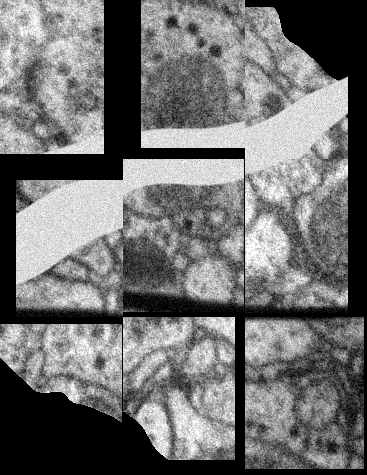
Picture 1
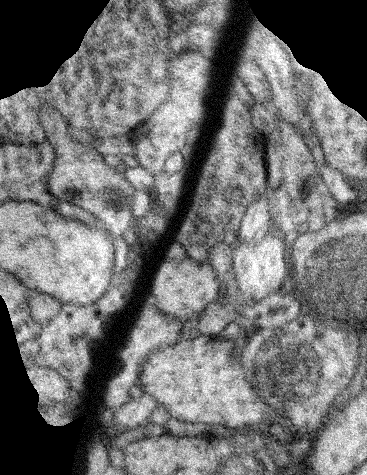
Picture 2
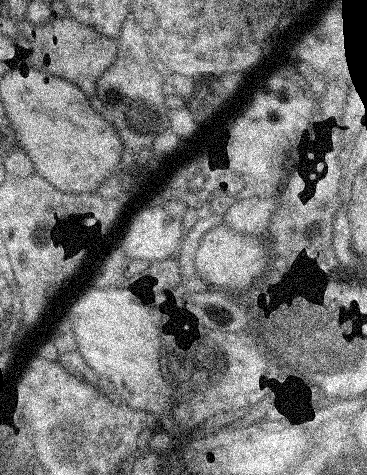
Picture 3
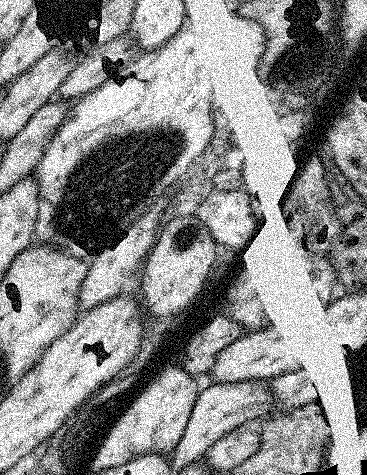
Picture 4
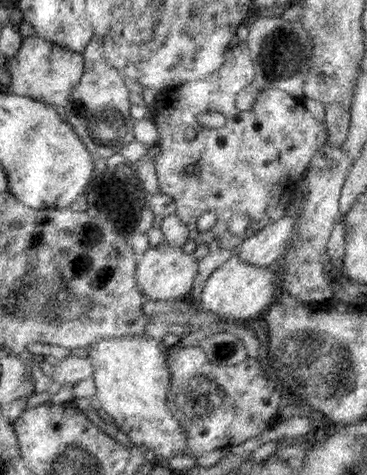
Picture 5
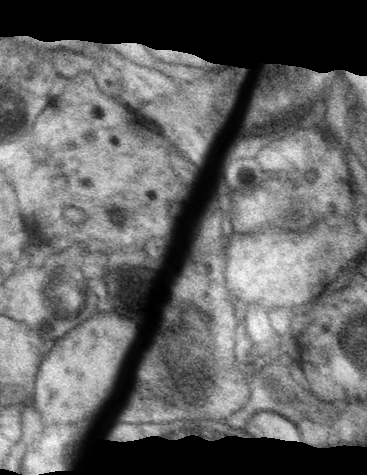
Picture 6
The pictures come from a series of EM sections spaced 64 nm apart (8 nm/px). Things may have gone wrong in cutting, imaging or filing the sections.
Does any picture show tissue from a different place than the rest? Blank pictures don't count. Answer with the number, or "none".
4

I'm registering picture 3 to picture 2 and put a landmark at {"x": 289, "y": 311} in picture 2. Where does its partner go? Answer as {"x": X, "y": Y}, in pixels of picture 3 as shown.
{"x": 229, "y": 322}

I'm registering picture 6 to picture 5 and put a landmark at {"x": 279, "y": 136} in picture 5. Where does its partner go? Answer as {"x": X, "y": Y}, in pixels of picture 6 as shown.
{"x": 85, "y": 125}

